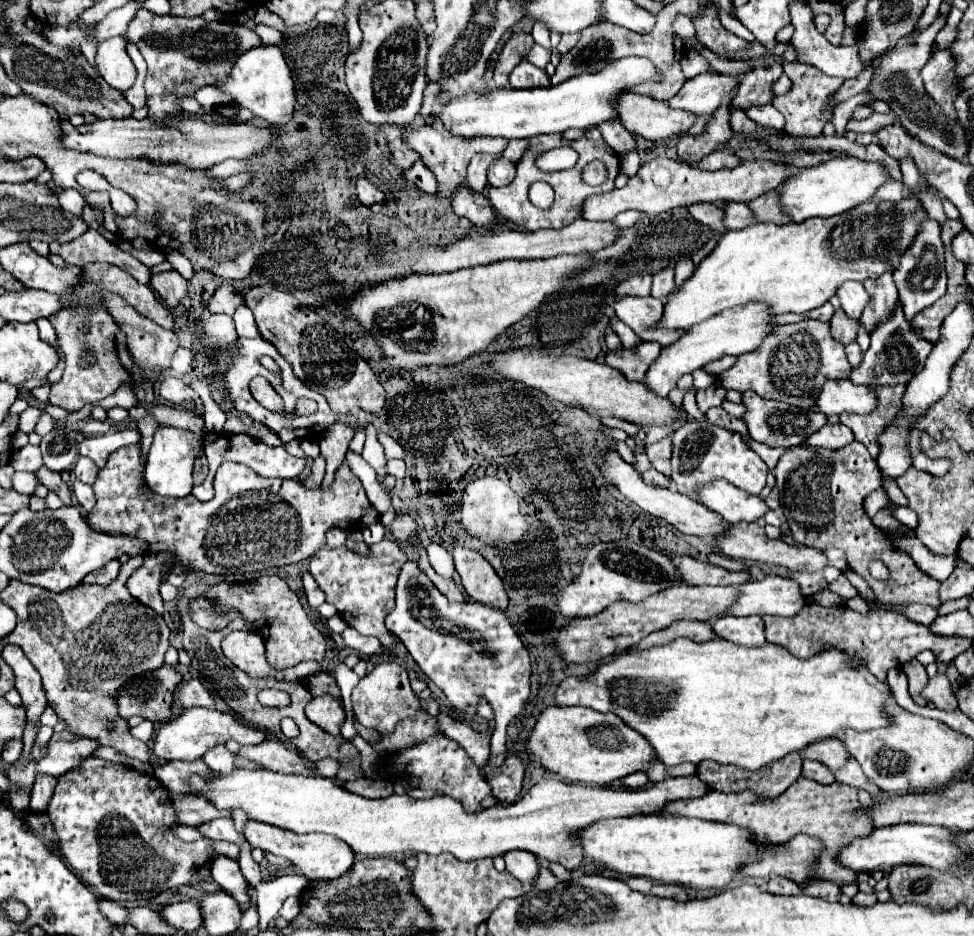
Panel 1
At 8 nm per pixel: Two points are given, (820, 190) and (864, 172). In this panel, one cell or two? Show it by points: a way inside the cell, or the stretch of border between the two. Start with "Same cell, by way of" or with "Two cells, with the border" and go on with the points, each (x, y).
Same cell, by way of (842, 184)

